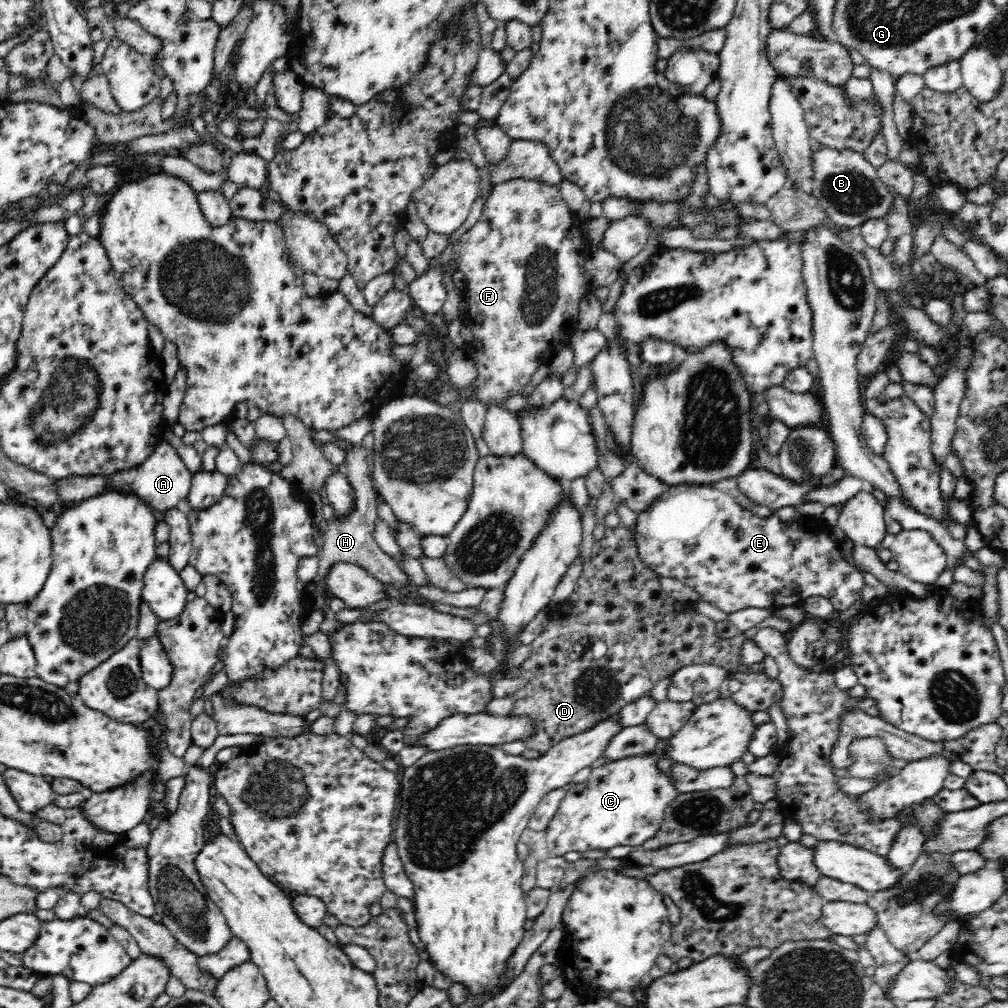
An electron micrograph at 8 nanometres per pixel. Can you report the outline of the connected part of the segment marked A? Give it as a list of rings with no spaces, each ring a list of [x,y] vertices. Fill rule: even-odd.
[[[163,442],[155,447],[154,453],[150,454],[142,464],[109,475],[107,484],[115,488],[116,492],[129,492],[144,499],[153,509],[166,512],[185,506],[193,474],[176,454],[176,450],[170,444]]]

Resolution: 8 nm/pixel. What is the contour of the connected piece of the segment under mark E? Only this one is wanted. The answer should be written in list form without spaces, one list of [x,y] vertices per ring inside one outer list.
[[[682,483],[668,487],[666,492],[663,492],[648,508],[644,508],[642,512],[636,512],[635,526],[631,529],[634,533],[634,541],[638,547],[638,556],[642,565],[651,568],[657,580],[664,578],[672,578],[678,580],[684,585],[692,587],[699,592],[699,595],[706,602],[716,608],[720,608],[722,612],[730,614],[736,610],[744,610],[744,608],[767,608],[770,610],[780,609],[781,607],[790,605],[802,604],[806,598],[810,596],[824,596],[833,604],[836,611],[843,611],[850,608],[856,600],[860,600],[862,591],[866,585],[864,576],[855,567],[852,567],[844,558],[840,556],[838,546],[840,543],[833,542],[828,534],[829,526],[822,520],[821,517],[801,518],[797,517],[794,520],[782,521],[778,516],[770,515],[769,517],[761,518],[754,515],[752,511],[742,509],[734,500],[734,495],[728,494],[727,491],[718,490],[712,485],[698,485]]]

